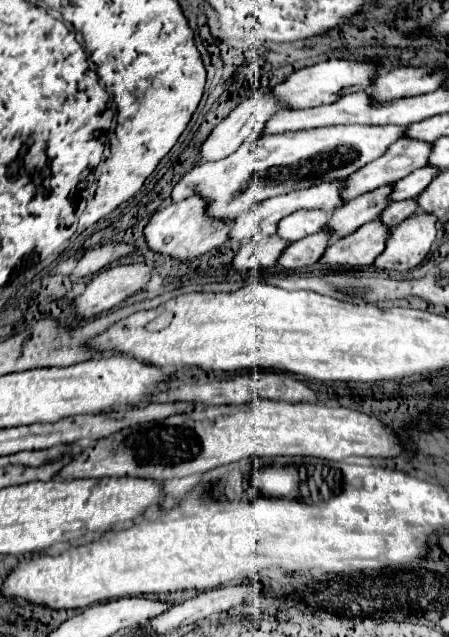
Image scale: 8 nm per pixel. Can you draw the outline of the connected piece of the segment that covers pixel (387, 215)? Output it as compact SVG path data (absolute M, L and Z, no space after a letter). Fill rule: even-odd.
M402 200L402 202L392 202L384 208L384 212L378 216L378 220L382 220L382 224L386 224L388 228L398 226L402 220L406 220L410 214L414 214L418 208L418 204L414 200Z

